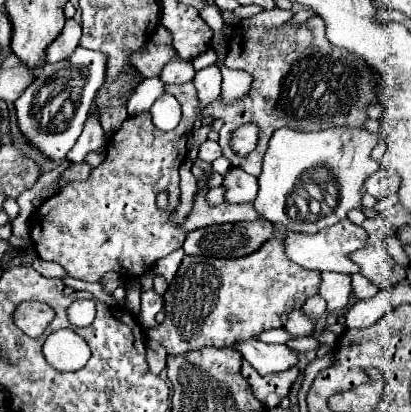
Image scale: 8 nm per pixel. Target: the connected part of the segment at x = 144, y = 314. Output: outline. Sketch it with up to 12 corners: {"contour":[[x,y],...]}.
{"contour":[[155,290],[141,292],[141,322],[158,326],[155,314],[163,308],[163,298]]}

